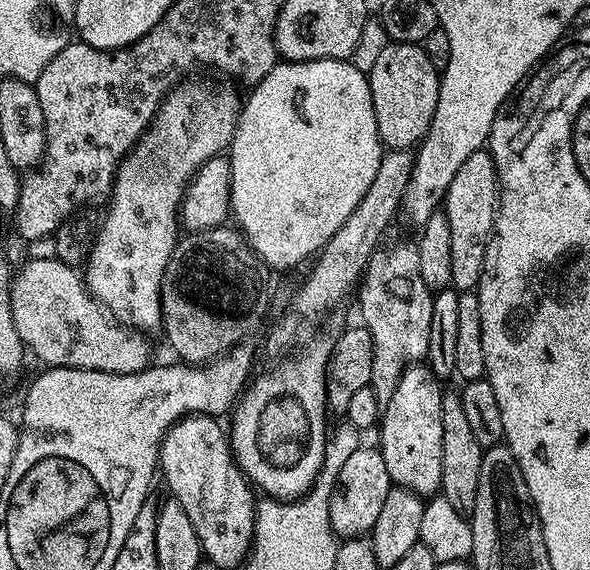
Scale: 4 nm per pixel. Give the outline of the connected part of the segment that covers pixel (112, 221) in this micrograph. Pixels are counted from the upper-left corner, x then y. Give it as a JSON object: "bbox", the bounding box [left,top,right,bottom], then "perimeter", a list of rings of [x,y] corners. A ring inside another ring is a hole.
{"bbox":[81,79,241,334],"perimeter":[[[184,79],[168,92],[143,137],[115,169],[115,181],[111,184],[109,193],[111,205],[108,206],[103,221],[99,226],[97,224],[93,243],[85,259],[87,269],[83,268],[81,272],[81,279],[87,285],[88,292],[118,323],[124,328],[144,334],[158,333],[163,322],[161,282],[165,266],[177,243],[175,231],[180,231],[181,228],[177,213],[182,198],[187,193],[187,185],[203,163],[230,149],[235,127],[239,124],[241,100],[235,97],[233,89],[214,88],[211,84],[191,79]]]}

